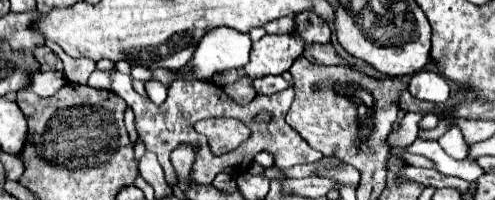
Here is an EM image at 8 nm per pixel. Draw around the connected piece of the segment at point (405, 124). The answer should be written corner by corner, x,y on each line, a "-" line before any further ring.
406,113
404,119
398,123
398,129
390,131
386,137
386,145
390,149
406,149
408,145
414,143
416,135
418,135
418,121
424,115
416,115
416,113

